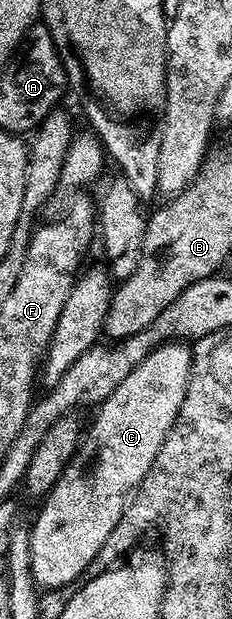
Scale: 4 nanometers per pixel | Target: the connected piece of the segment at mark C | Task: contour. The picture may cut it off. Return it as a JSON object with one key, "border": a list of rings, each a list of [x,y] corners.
{"border":[[[183,342],[161,344],[120,382],[117,390],[109,394],[109,398],[105,398],[98,405],[96,412],[99,413],[96,414],[91,429],[88,432],[86,429],[79,447],[75,450],[74,458],[65,466],[61,478],[51,487],[50,492],[42,497],[40,504],[43,505],[35,518],[33,517],[29,562],[32,578],[40,589],[59,590],[62,589],[62,584],[74,585],[84,575],[82,572],[91,563],[96,563],[99,551],[105,546],[109,534],[119,525],[129,497],[143,481],[143,476],[149,474],[149,466],[153,466],[169,430],[175,425],[190,377],[191,348]]]}

